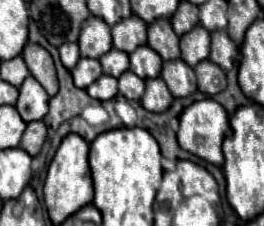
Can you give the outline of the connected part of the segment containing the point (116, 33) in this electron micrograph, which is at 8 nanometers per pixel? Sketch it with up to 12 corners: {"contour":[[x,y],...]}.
{"contour":[[130,16],[112,26],[116,50],[146,44],[146,24]]}

